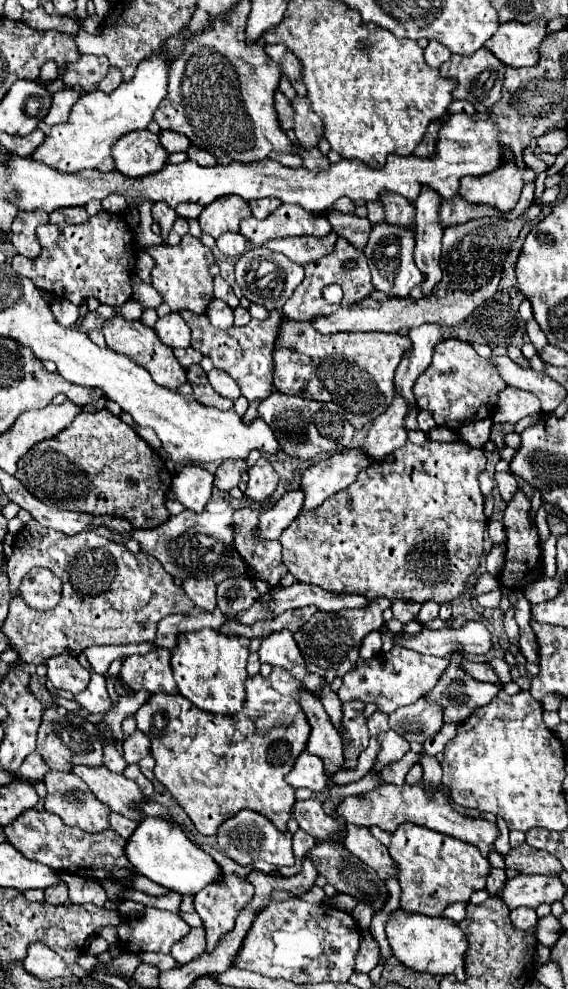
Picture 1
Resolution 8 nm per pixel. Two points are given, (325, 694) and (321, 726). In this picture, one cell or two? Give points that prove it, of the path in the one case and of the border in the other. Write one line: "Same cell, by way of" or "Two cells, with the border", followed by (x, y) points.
Two cells, with the border (318, 697), (318, 699), (322, 702), (322, 705), (324, 706), (325, 712), (328, 714), (328, 717), (330, 717), (332, 723), (339, 729)

